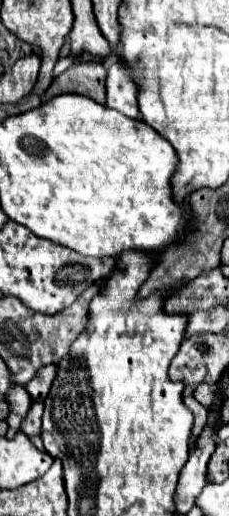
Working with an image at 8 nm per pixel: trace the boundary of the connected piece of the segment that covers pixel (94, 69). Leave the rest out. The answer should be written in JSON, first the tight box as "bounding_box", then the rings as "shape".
{"bounding_box":[42,63,106,105],"shape":[[[94,63],[72,65],[68,71],[64,71],[52,81],[52,85],[42,95],[42,103],[64,93],[86,95],[96,103],[104,105],[106,103],[106,69]]]}

